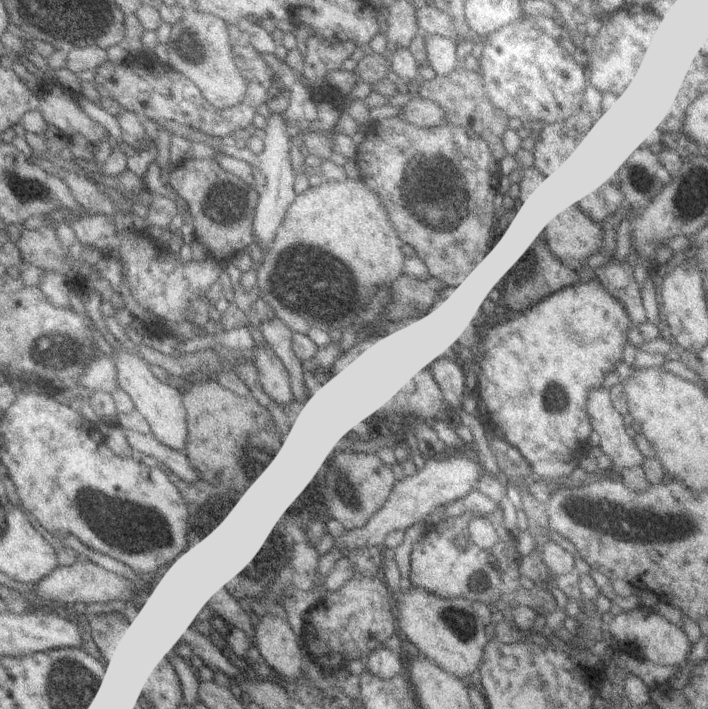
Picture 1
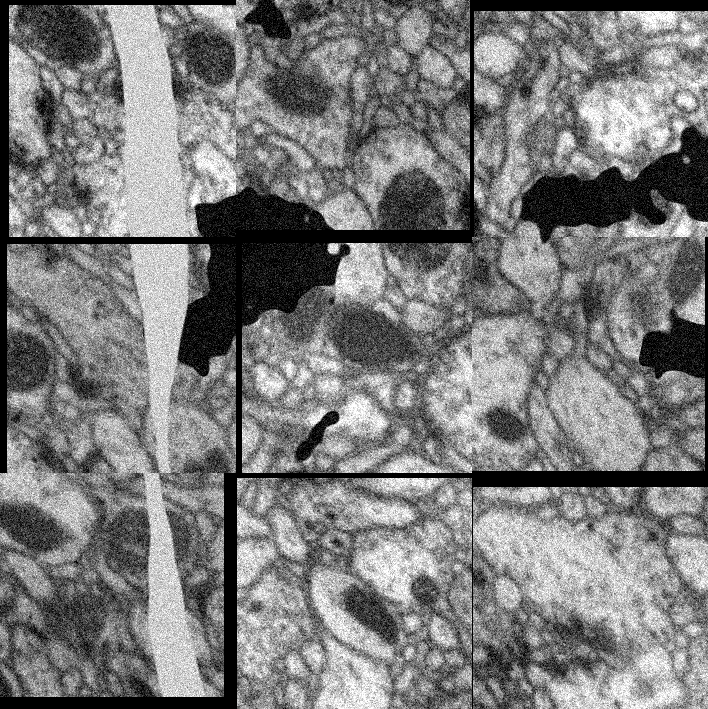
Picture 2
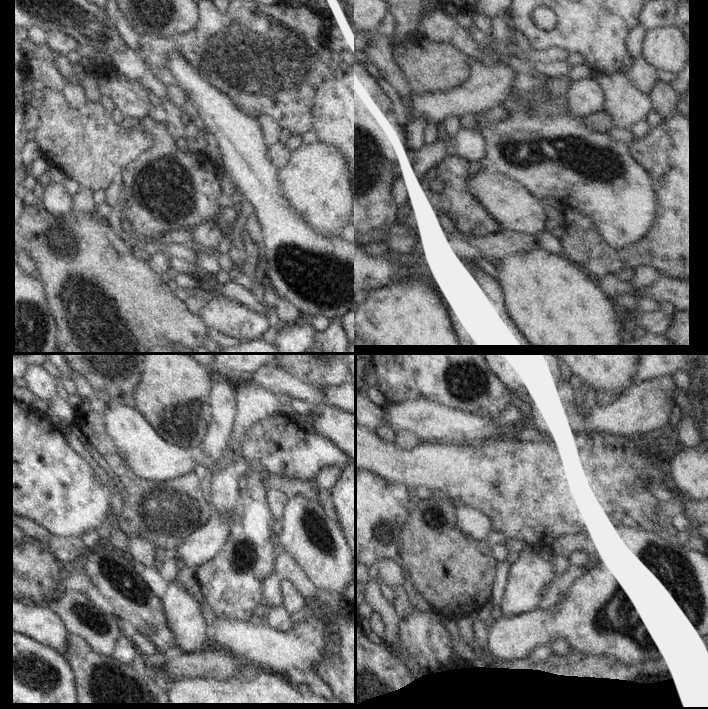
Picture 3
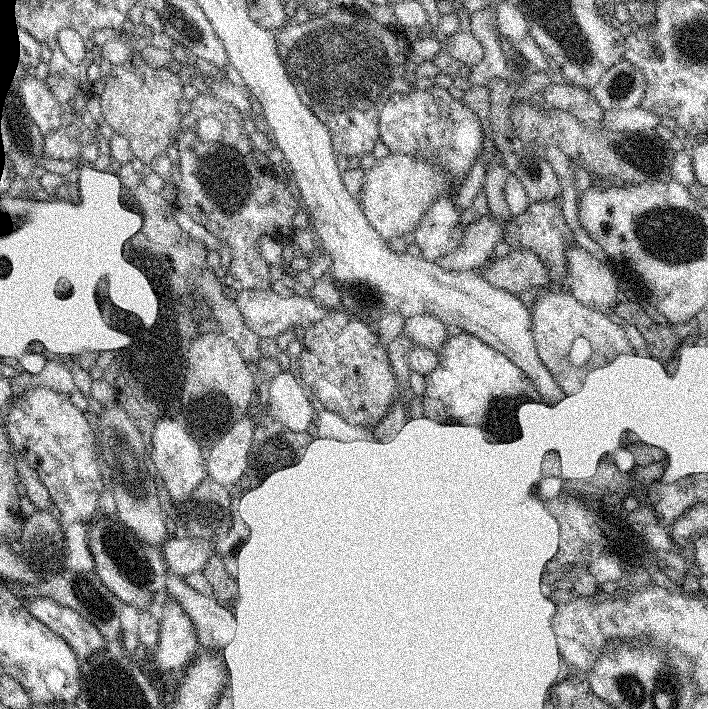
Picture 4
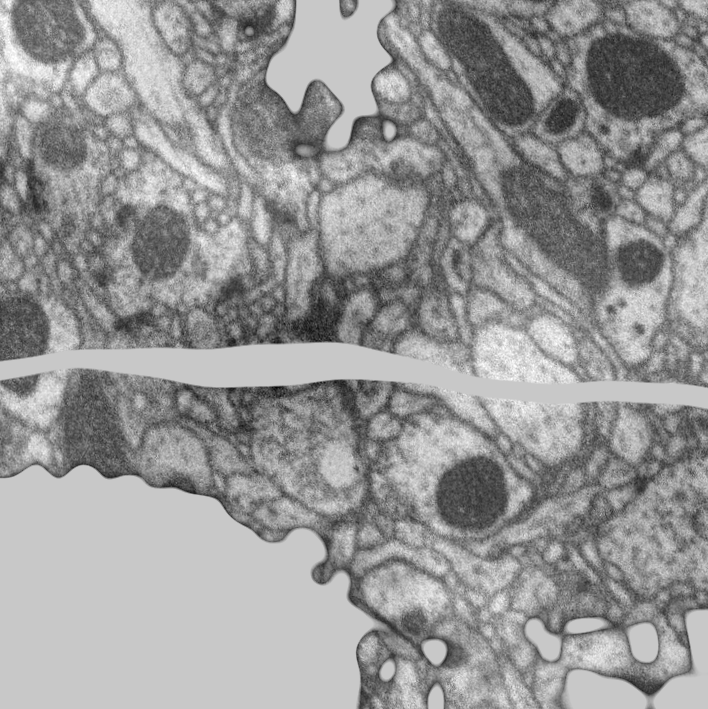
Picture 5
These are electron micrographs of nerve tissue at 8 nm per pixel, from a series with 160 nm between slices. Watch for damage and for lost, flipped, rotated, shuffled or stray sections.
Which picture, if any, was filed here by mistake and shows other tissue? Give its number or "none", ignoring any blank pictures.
none

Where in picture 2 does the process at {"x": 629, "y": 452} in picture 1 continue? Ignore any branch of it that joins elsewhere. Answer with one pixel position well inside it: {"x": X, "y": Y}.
{"x": 543, "y": 428}

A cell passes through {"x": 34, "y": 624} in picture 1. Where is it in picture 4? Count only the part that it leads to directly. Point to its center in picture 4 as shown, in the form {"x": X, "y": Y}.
{"x": 82, "y": 636}

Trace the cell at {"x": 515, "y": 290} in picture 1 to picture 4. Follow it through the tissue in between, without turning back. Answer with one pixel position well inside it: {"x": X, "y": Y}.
{"x": 541, "y": 229}

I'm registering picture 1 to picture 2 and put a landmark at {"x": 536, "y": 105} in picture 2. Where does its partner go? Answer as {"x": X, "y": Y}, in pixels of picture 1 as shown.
{"x": 533, "y": 51}

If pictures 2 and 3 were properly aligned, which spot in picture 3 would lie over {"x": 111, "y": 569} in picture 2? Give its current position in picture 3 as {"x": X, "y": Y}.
{"x": 147, "y": 539}

